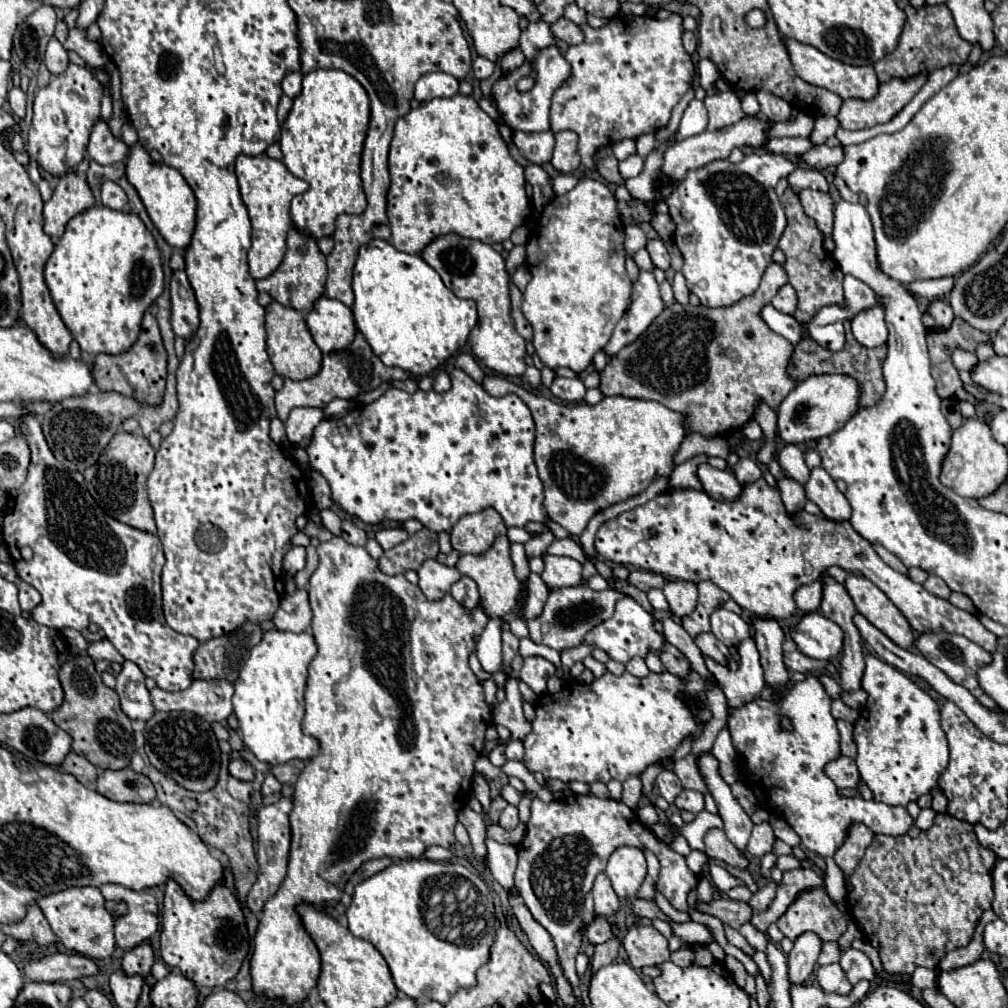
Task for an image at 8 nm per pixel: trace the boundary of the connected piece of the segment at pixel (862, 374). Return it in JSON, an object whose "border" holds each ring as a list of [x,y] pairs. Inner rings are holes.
{"border":[[[846,321],[846,345],[840,353],[832,353],[828,349],[822,349],[820,345],[816,345],[812,339],[802,339],[802,343],[796,345],[792,361],[788,365],[788,373],[792,379],[796,381],[804,381],[810,375],[824,375],[824,373],[846,373],[852,375],[854,379],[858,379],[860,387],[862,387],[862,399],[860,399],[860,407],[868,407],[874,405],[882,395],[884,395],[884,377],[882,377],[882,363],[886,359],[886,345],[874,347],[874,349],[866,349],[862,345],[858,345],[858,341],[854,341],[854,335],[850,331],[850,323]]]}

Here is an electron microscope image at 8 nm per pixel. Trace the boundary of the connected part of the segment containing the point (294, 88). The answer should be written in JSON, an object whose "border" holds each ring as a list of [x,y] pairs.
{"border":[[[288,73],[282,81],[282,89],[284,89],[284,95],[288,95],[290,99],[298,97],[298,93],[302,91],[302,73]]]}

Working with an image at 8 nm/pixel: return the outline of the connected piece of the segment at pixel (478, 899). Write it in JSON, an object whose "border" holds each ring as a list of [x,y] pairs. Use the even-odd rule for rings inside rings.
{"border":[[[410,859],[388,865],[384,871],[364,879],[356,885],[354,897],[346,910],[348,929],[354,937],[370,941],[386,959],[390,973],[394,977],[396,987],[406,993],[408,997],[416,1001],[438,1001],[446,1003],[460,987],[474,987],[476,985],[476,971],[490,959],[490,947],[494,943],[494,925],[496,925],[496,909],[494,899],[490,895],[488,885],[472,871],[468,871],[464,865],[458,865],[458,873],[452,869],[450,863],[430,861],[430,859]],[[458,877],[458,887],[462,887],[460,899],[458,899],[458,921],[444,921],[446,917],[446,895],[452,891],[452,881]],[[458,929],[456,941],[448,941],[448,931]]]}

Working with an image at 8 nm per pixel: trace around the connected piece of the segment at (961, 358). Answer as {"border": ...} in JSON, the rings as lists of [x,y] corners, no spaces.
{"border":[[[956,349],[956,351],[952,353],[952,361],[954,361],[956,369],[964,369],[964,371],[972,369],[972,367],[978,363],[976,355],[974,355],[974,353],[968,353],[968,351],[964,351],[964,349]]]}

